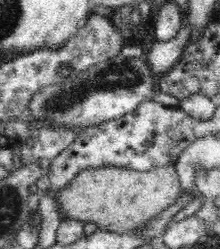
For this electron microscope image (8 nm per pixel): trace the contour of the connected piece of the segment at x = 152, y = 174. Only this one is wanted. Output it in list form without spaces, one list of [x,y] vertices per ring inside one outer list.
[[[175,164],[139,171],[127,167],[87,167],[56,194],[56,203],[68,219],[95,223],[98,229],[132,232],[141,224],[158,216],[182,193],[181,180]]]

